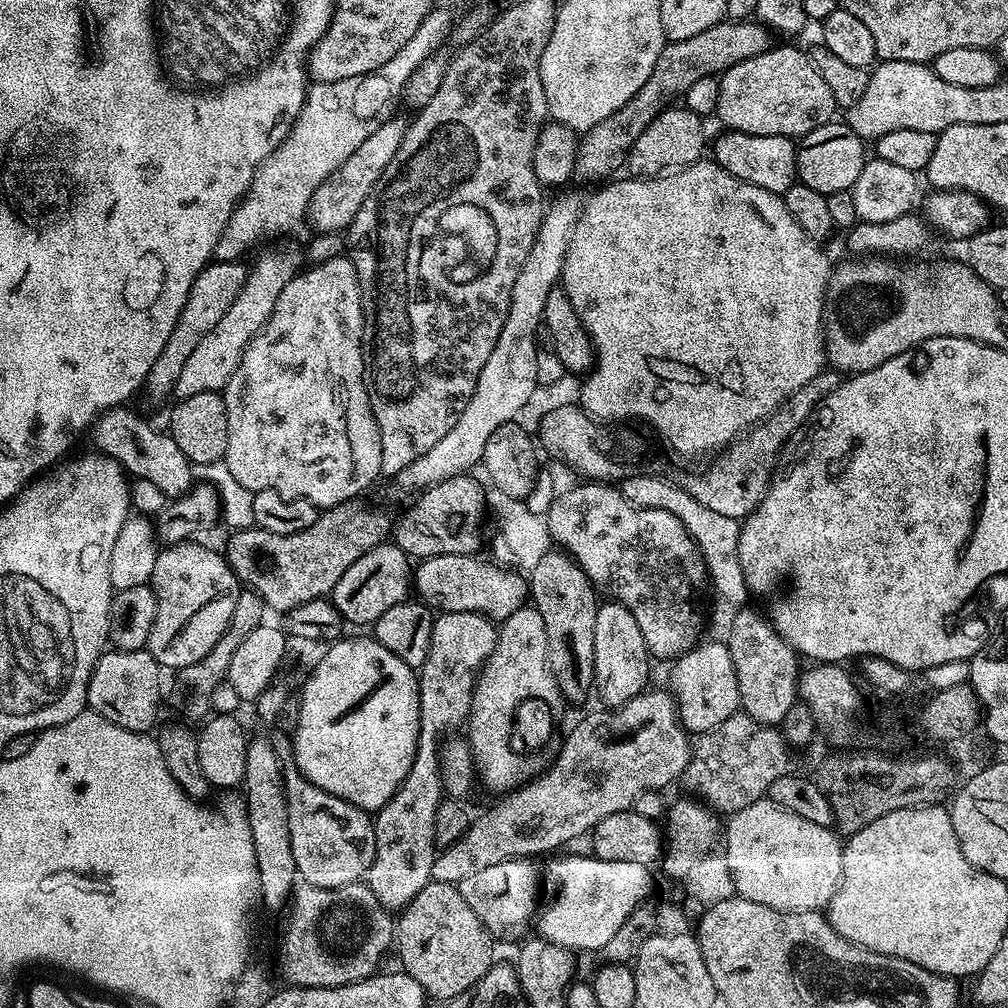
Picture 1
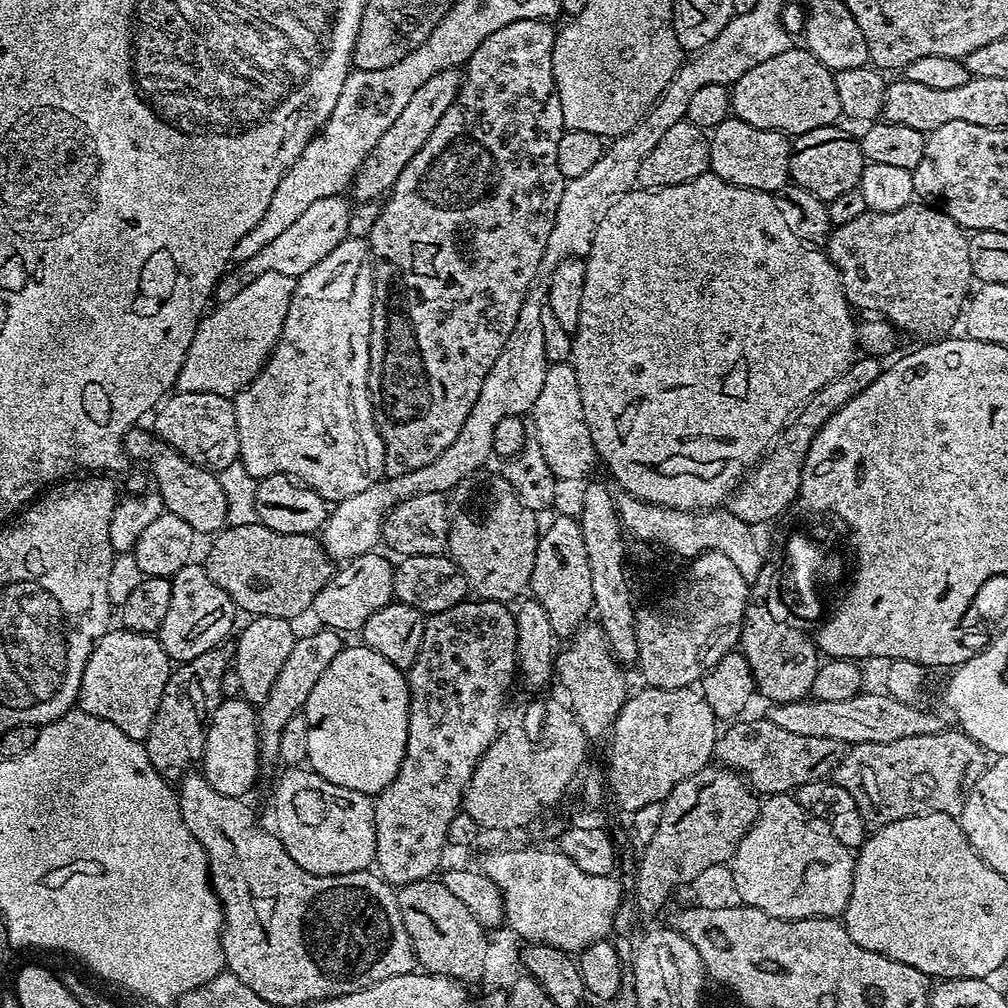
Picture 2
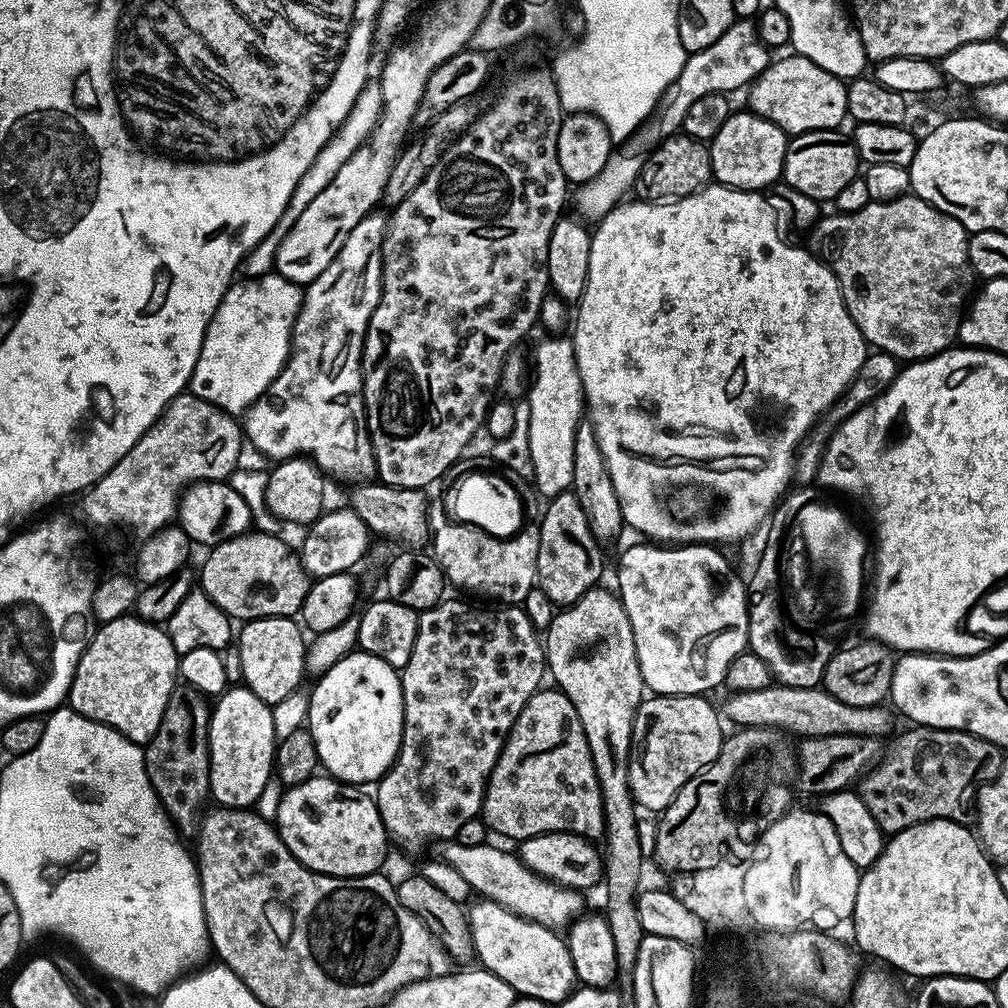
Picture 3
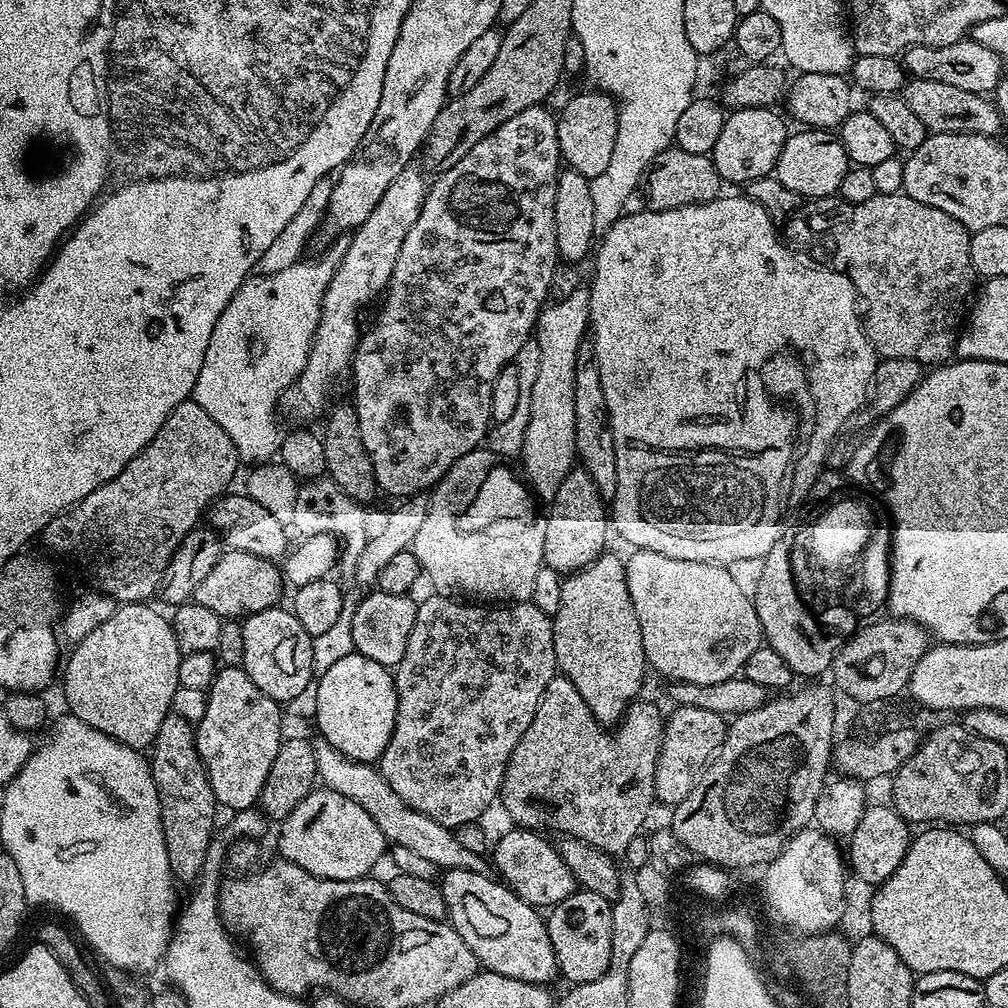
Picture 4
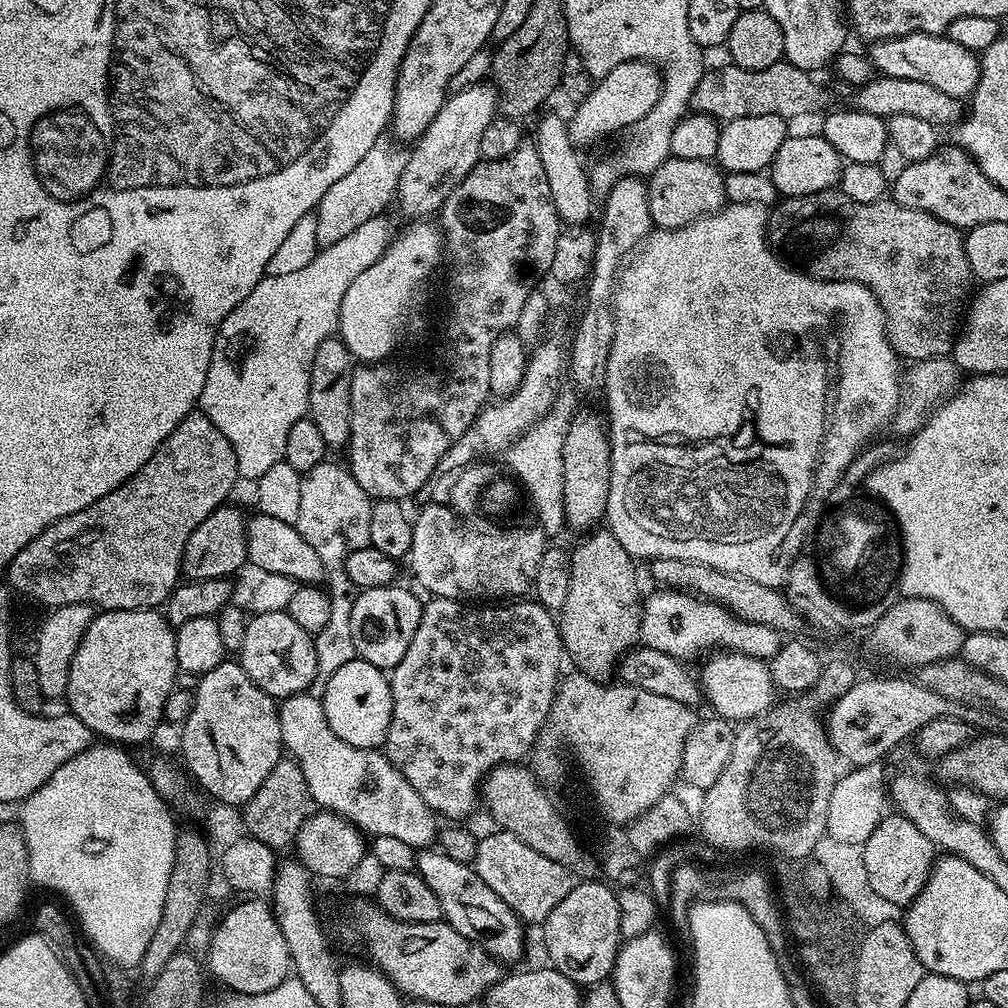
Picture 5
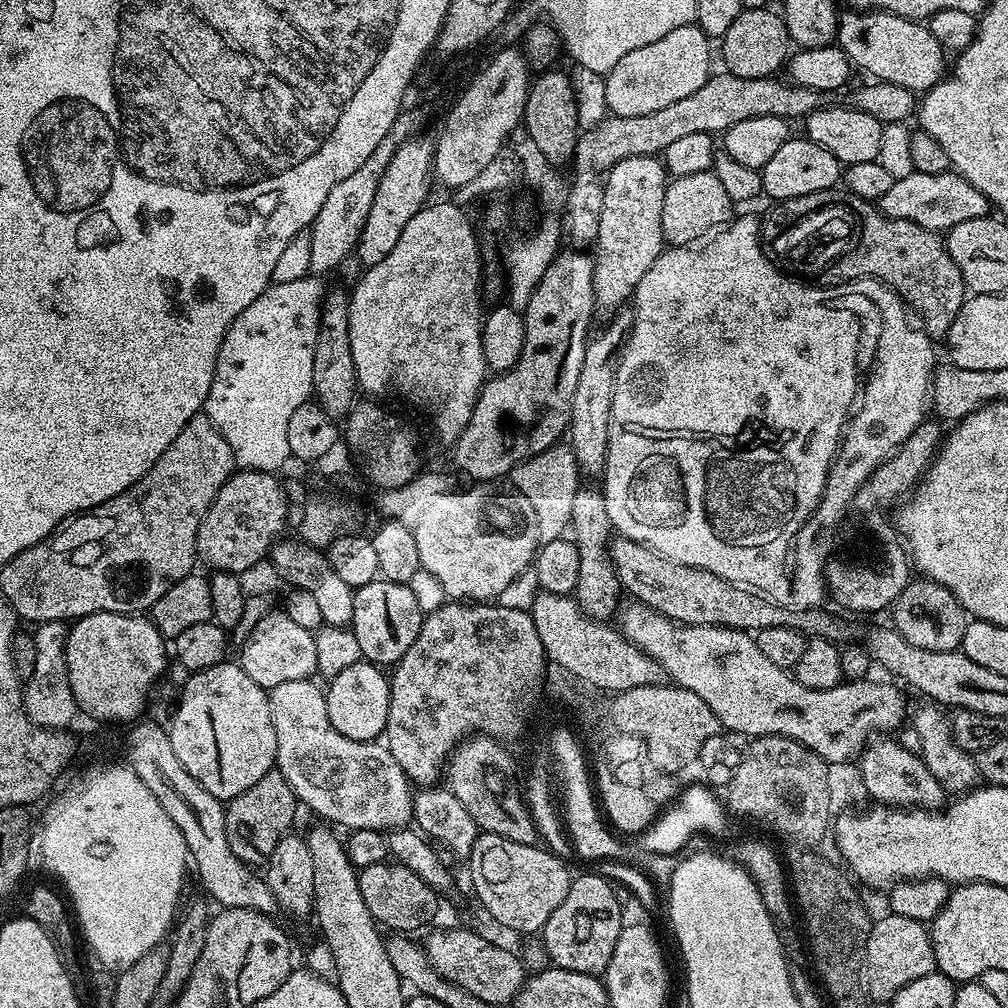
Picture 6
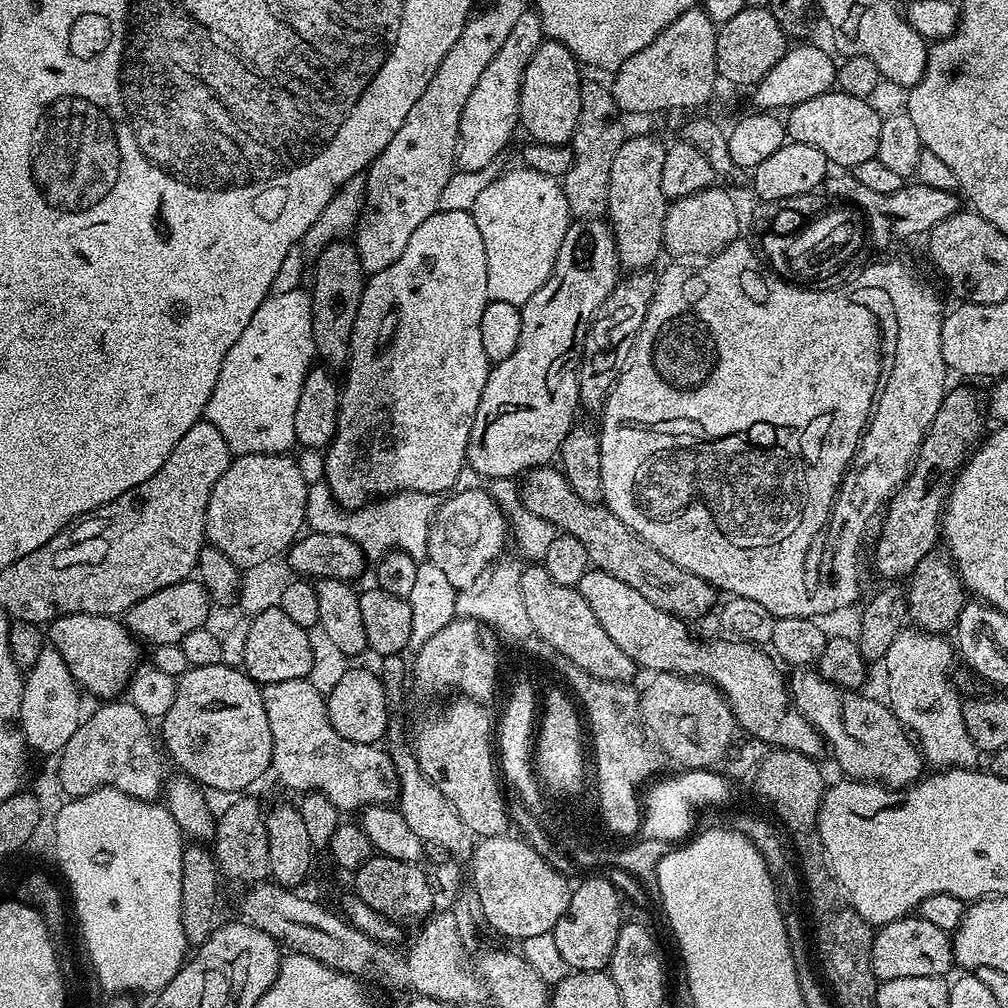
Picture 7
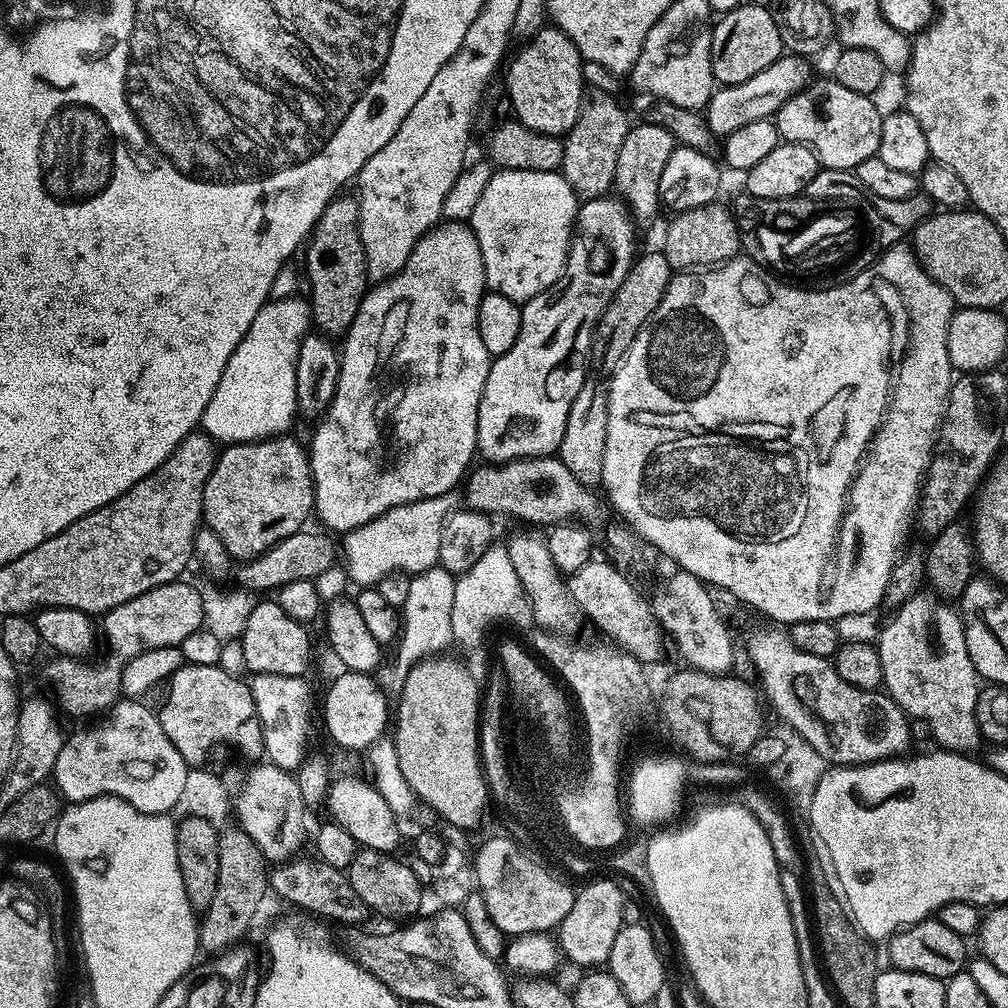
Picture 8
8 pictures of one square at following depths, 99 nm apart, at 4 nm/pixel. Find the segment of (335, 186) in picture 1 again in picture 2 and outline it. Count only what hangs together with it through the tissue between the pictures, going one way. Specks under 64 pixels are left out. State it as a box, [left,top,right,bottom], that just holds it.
[350,69,461,201]

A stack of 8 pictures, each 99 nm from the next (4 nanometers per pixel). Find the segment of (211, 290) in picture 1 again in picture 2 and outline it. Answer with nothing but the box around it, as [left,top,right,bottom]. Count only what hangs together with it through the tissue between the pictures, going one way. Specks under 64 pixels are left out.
[215,195,350,304]

